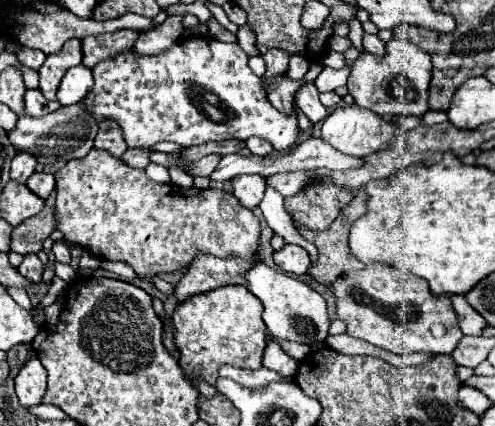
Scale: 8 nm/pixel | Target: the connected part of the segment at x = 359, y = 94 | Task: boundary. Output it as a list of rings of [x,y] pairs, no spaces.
[[[395,38],[387,44],[385,56],[363,54],[353,62],[347,88],[349,94],[355,98],[357,106],[373,110],[379,116],[423,116],[429,110],[429,82],[431,82],[431,56],[415,44]]]

